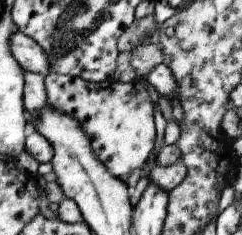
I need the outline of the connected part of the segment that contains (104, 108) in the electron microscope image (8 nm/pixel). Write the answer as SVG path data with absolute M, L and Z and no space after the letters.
M50 73L44 77L46 104L55 112L67 115L83 131L94 157L106 173L123 181L134 169L141 169L155 141L153 103L136 77L130 83L108 79L105 87L99 82L87 82L79 77Z

